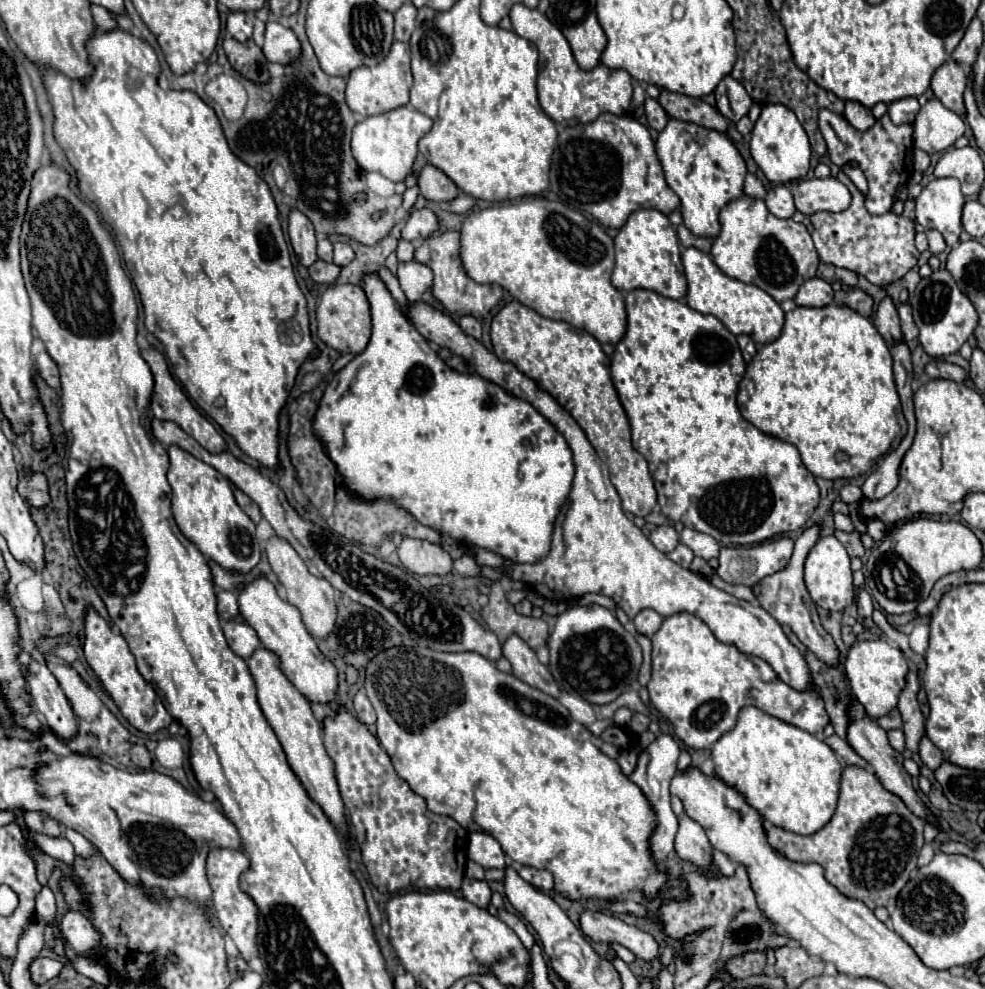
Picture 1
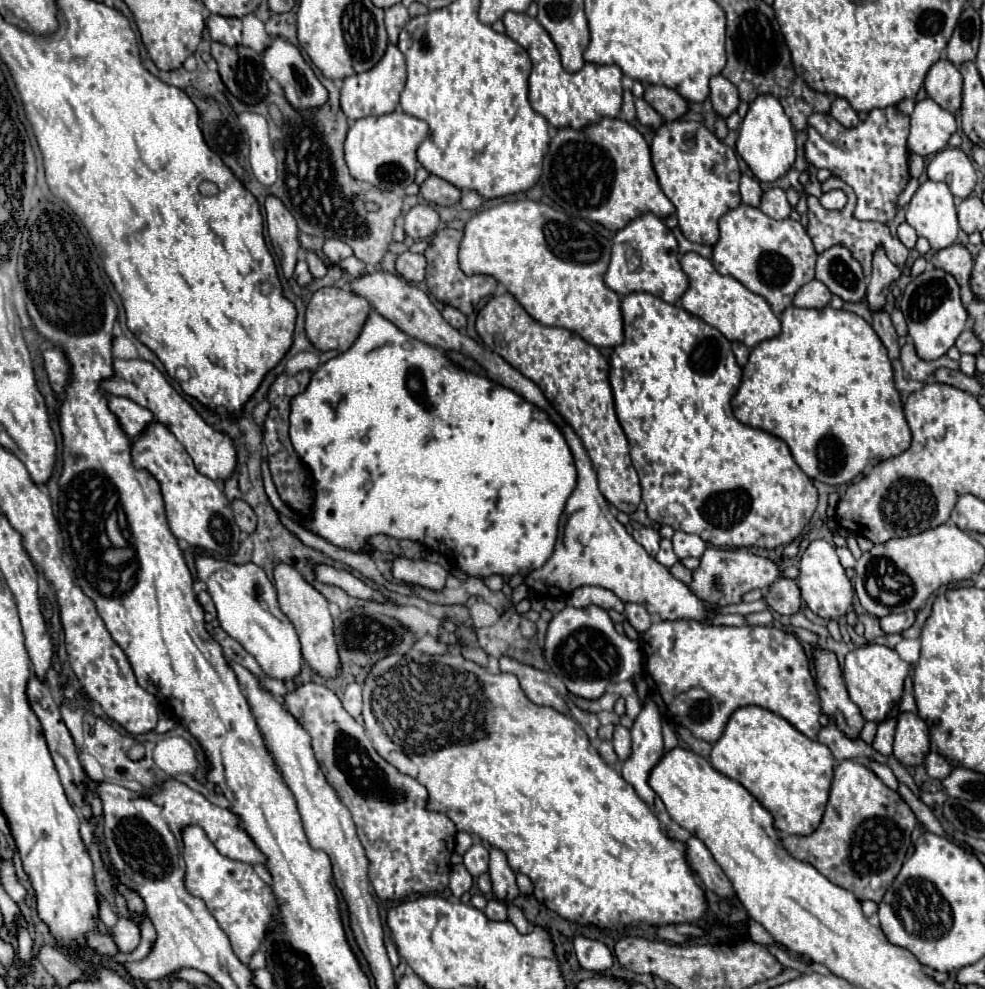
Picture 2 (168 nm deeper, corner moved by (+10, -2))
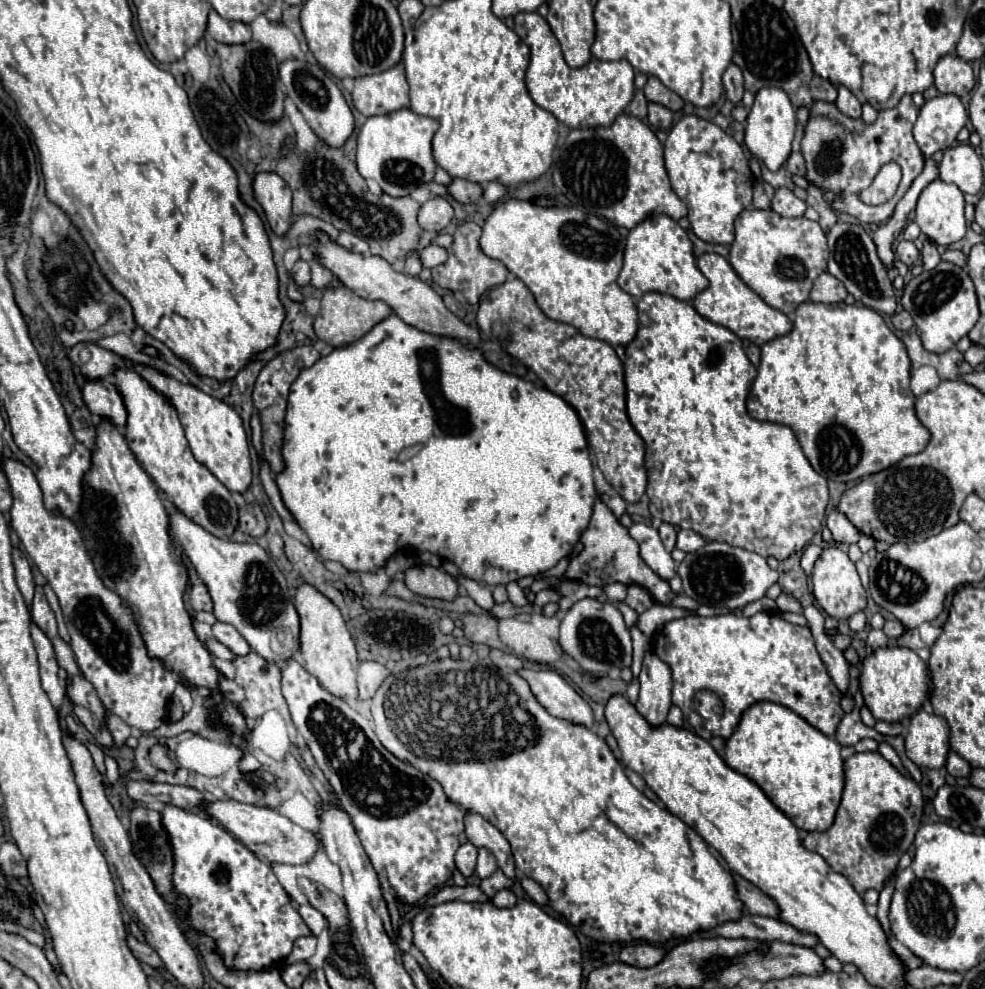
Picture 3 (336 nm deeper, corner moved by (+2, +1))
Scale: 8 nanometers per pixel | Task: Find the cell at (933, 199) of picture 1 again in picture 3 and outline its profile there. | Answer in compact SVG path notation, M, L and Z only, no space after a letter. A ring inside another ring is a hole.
M933 180L919 196L915 222L921 232L939 246L959 242L967 232L965 222L965 200L957 186Z

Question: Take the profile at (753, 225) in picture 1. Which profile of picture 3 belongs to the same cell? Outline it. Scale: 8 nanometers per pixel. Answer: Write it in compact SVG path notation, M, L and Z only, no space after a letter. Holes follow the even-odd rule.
M747 208L735 218L735 240L729 246L729 264L737 272L737 276L753 288L769 306L781 310L783 314L793 314L801 302L809 300L809 290L819 274L827 270L827 236L821 226L807 218L783 218L773 210L757 210Z

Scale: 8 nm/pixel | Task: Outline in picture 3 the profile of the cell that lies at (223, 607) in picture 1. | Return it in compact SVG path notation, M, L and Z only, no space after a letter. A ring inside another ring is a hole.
M195 584L189 592L189 602L193 606L193 610L205 610L205 612L213 612L213 602L211 602L211 596L205 588L205 584Z

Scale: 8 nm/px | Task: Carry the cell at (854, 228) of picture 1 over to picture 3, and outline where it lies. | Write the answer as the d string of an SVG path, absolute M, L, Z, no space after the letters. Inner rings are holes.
M901 240L901 242L897 244L897 256L899 256L899 260L901 260L903 264L913 266L913 264L915 264L915 260L917 260L917 256L919 256L919 250L915 248L915 244L913 244L913 242Z

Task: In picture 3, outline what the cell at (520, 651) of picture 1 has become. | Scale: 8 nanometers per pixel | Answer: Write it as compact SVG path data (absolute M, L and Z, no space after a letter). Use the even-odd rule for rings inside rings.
M517 670L535 694L537 702L557 718L565 718L587 728L593 726L593 712L589 704L555 672L555 670Z

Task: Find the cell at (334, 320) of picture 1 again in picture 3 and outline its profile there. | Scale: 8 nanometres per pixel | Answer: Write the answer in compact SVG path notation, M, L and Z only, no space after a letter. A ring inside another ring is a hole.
M337 286L337 288L325 288L321 296L321 310L315 316L315 334L319 340L329 342L331 346L345 346L361 336L365 336L377 322L387 318L391 314L391 308L381 302L381 300L365 300L357 296L353 290L347 286Z

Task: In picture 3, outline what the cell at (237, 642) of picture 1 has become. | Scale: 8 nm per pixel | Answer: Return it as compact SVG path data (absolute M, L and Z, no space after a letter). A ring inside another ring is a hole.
M225 622L213 624L213 636L237 656L247 656L251 652L247 640L231 624L225 624Z

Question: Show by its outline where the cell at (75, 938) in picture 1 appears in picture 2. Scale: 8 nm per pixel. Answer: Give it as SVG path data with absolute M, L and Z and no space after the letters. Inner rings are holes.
M109 931L107 935L89 933L87 943L89 943L89 947L97 949L97 951L99 951L103 957L113 957L113 955L117 955L117 953L119 953L119 949L117 949L117 945L115 945L115 941L113 941L111 931Z

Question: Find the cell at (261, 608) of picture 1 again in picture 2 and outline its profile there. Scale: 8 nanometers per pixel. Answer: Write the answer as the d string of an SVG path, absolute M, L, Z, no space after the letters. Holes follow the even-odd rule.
M195 555L195 569L199 581L207 585L217 607L217 619L221 629L239 641L261 665L261 669L275 679L293 679L301 669L301 645L293 623L283 615L277 603L275 585L269 581L267 573L255 563L235 565L223 559L213 559L209 555Z

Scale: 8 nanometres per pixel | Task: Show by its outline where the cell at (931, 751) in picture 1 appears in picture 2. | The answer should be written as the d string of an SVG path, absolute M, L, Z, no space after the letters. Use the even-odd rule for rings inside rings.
M933 751L925 759L925 767L927 767L927 773L935 779L945 779L951 773L951 765L947 763L947 759L941 757L939 753L933 753Z

